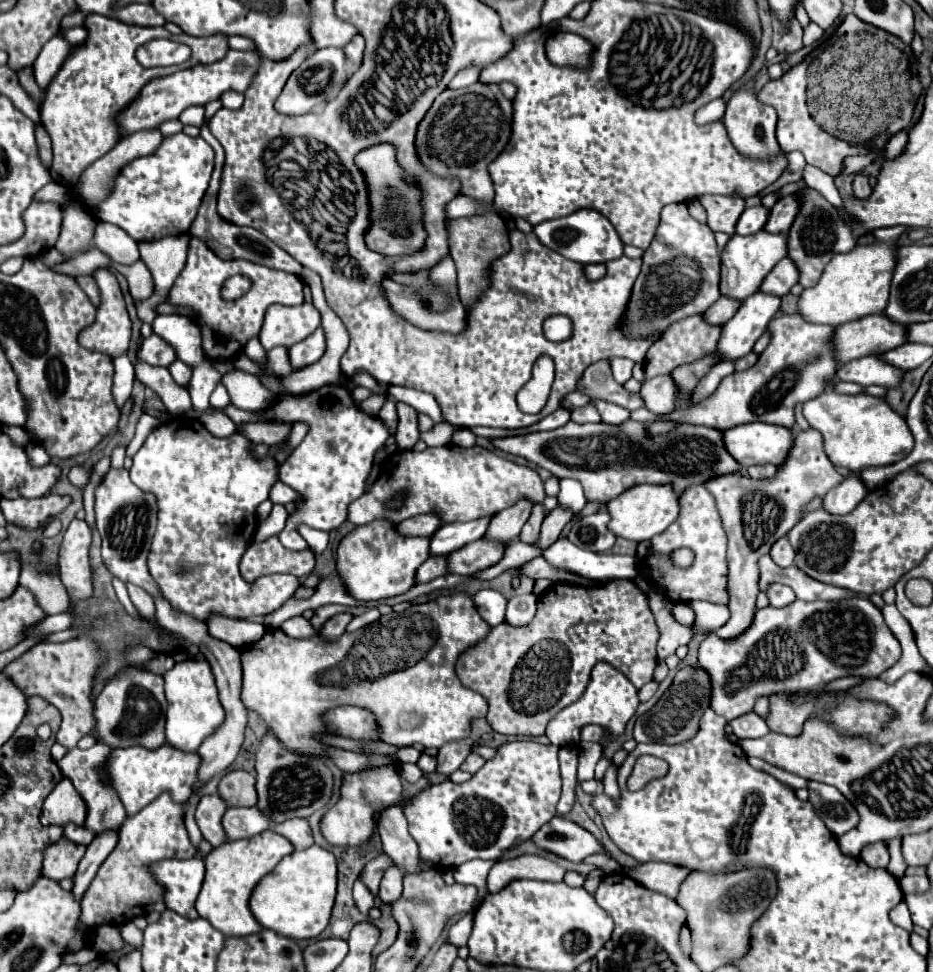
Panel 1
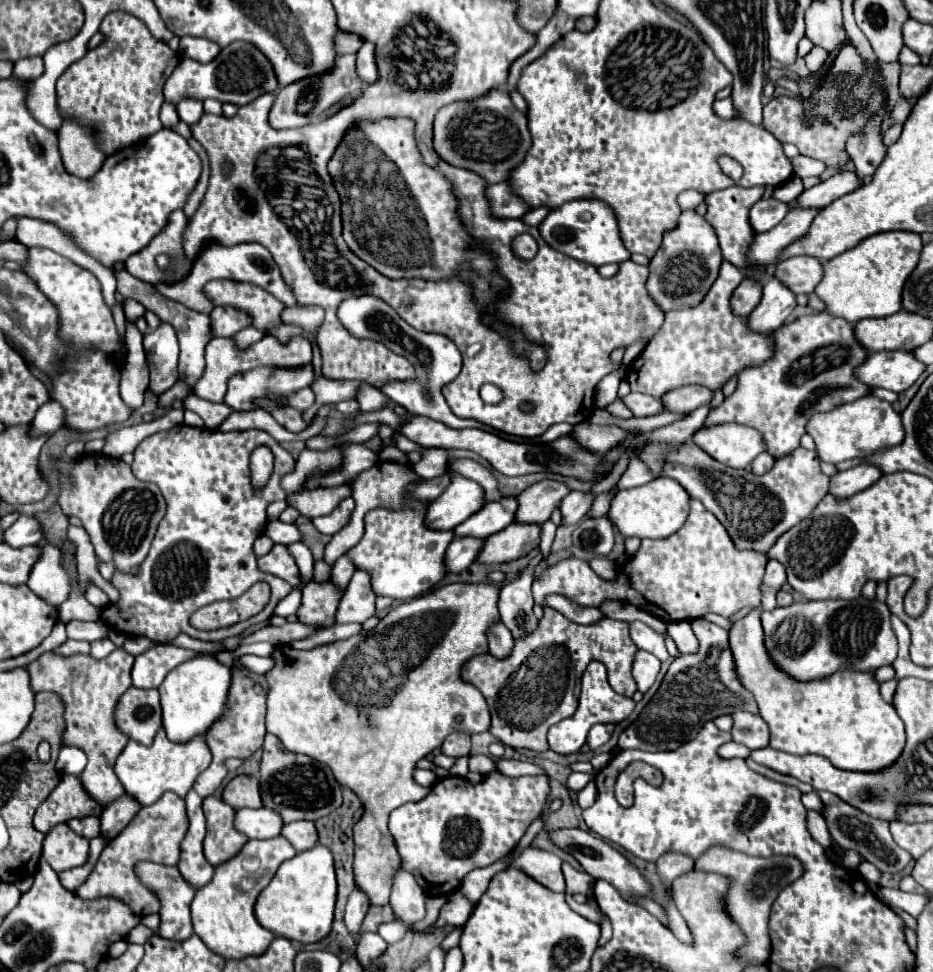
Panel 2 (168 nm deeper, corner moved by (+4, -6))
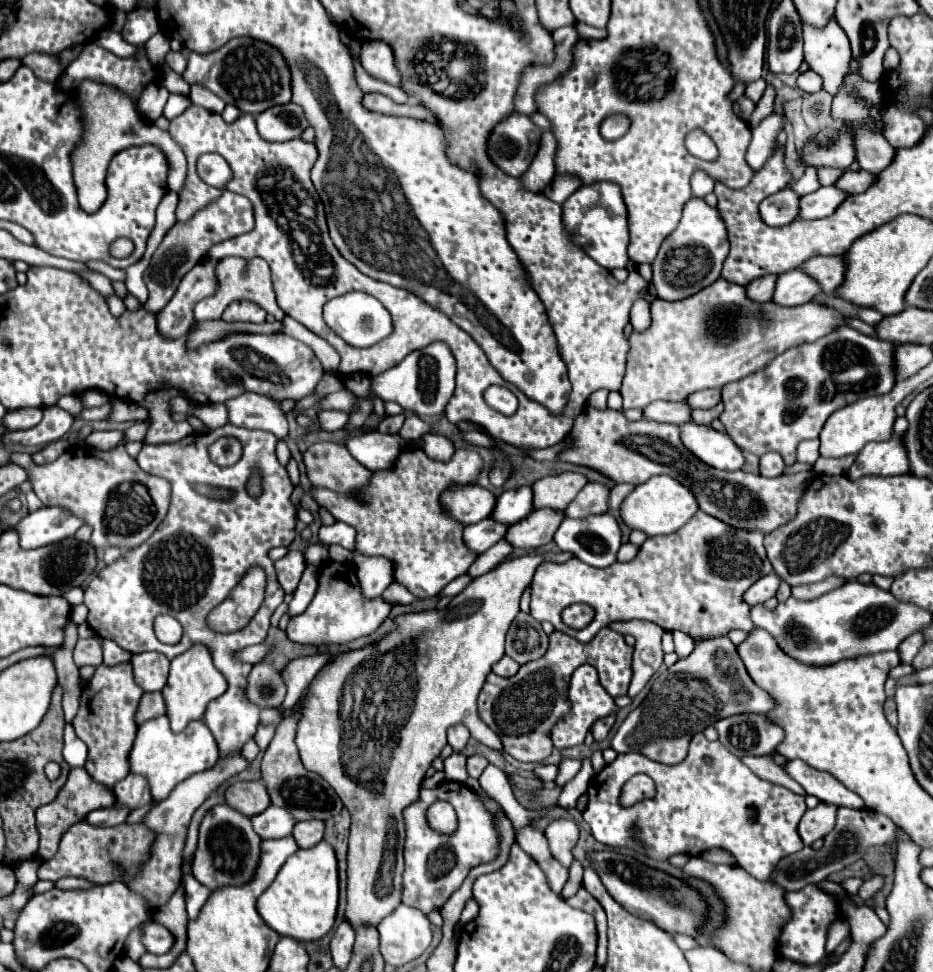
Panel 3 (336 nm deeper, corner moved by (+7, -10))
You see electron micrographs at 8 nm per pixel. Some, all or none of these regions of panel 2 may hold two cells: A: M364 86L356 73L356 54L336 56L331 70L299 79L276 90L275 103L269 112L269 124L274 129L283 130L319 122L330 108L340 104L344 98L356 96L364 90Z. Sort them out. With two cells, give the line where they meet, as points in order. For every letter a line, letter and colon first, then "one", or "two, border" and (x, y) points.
A: one

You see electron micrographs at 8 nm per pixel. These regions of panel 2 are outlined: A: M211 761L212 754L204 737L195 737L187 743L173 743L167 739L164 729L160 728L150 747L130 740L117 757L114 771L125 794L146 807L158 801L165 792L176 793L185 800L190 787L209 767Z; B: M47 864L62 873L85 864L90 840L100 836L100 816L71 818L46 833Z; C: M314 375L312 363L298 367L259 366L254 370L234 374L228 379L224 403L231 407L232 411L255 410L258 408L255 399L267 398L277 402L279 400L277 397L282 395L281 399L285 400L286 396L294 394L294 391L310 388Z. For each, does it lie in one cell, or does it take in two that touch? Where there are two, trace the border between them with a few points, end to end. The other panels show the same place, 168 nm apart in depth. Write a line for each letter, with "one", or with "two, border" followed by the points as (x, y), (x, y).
A: one
B: two, border (65, 824), (77, 834), (89, 840)
C: one

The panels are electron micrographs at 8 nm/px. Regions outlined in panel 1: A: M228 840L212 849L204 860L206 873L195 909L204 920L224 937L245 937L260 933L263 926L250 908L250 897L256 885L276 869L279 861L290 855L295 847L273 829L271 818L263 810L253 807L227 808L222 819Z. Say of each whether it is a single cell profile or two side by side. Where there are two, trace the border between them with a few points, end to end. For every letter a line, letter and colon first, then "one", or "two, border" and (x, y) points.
A: two, border (272, 829), (270, 828), (245, 838), (228, 840)

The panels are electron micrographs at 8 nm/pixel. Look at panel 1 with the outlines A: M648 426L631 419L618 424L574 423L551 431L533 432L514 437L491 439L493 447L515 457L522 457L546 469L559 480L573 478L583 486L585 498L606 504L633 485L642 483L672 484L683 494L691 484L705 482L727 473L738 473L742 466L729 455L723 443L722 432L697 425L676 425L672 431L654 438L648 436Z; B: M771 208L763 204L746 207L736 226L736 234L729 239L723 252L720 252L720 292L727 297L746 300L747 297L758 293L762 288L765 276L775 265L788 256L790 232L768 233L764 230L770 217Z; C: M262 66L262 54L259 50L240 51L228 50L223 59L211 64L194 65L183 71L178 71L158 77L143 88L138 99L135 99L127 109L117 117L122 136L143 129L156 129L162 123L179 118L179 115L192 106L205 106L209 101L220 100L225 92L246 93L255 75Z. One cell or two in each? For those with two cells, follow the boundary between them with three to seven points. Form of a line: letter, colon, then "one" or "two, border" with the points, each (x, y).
A: one
B: two, border (763, 230), (760, 229), (746, 235), (736, 234)
C: one

